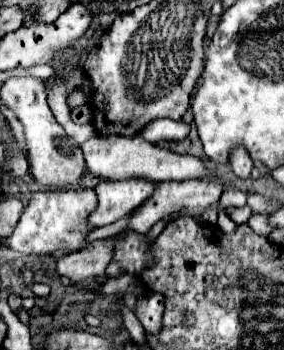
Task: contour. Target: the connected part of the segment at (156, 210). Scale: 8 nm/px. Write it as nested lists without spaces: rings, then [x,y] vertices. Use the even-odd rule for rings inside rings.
[[[173,181],[157,183],[155,193],[137,207],[127,229],[135,229],[137,233],[147,233],[157,221],[179,213],[181,209],[207,209],[219,203],[221,189],[219,185],[203,185],[203,181],[183,181],[183,185],[175,185]]]

